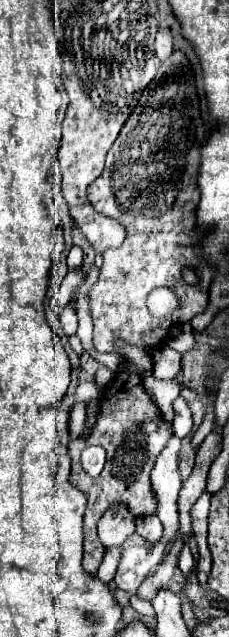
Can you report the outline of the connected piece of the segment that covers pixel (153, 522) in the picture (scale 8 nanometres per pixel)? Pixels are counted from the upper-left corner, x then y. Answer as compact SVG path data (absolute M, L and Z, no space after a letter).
M140 516L136 520L136 532L154 544L162 536L162 524L160 524L158 516Z

